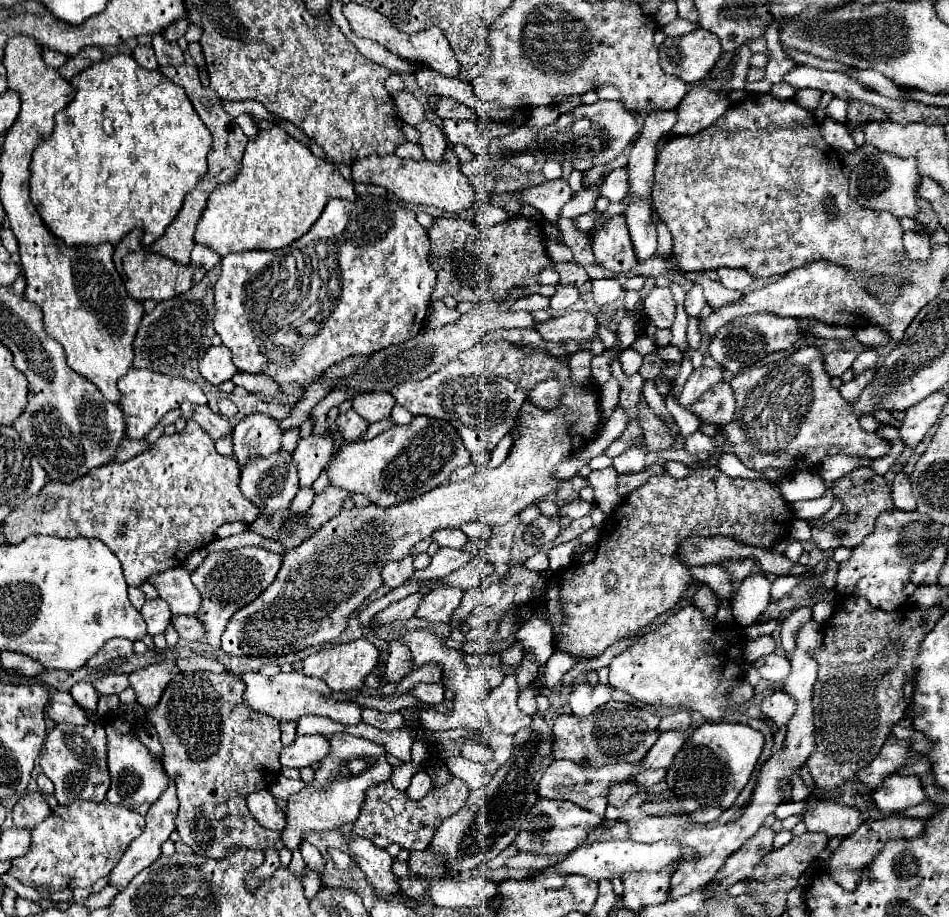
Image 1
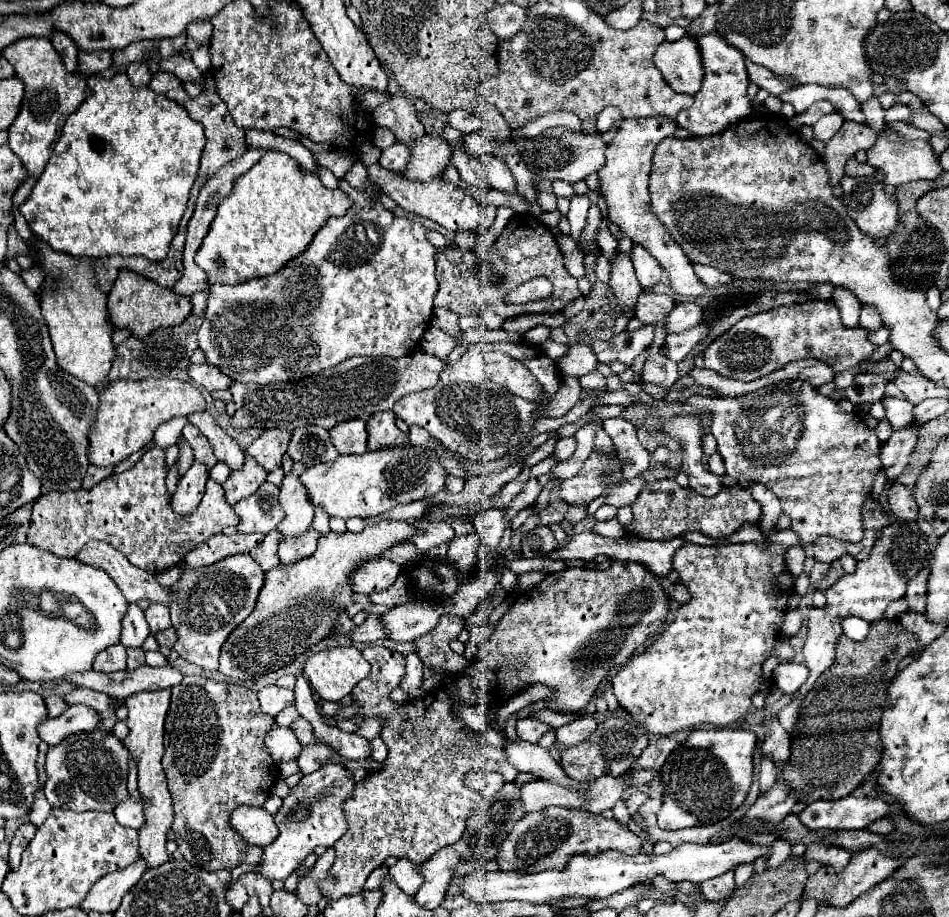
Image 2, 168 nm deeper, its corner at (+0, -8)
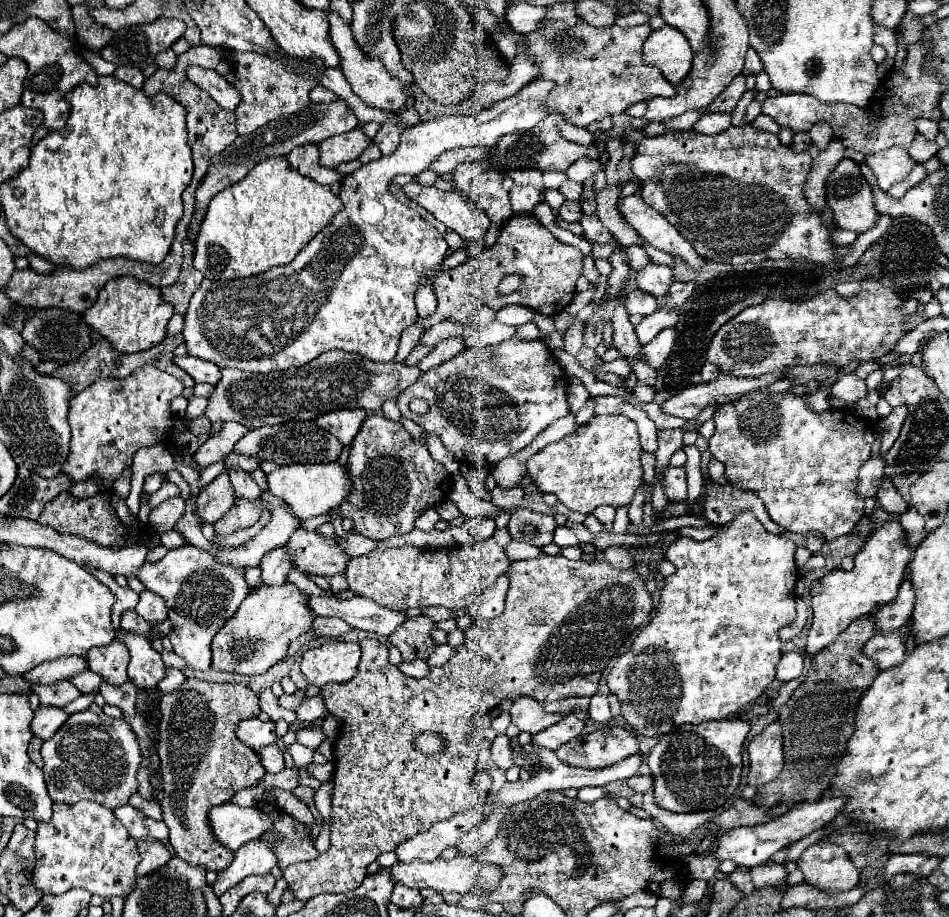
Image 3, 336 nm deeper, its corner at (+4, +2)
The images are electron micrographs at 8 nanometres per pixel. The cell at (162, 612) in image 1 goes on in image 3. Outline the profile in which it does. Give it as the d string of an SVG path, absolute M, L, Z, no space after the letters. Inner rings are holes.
M143 591L139 595L139 603L135 607L135 611L145 619L145 621L153 621L153 623L161 623L167 619L167 605L165 599L161 595L155 595L151 591Z

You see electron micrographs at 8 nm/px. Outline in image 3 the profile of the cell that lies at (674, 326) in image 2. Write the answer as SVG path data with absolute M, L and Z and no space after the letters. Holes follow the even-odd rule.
M655 311L649 317L643 317L643 321L639 323L639 327L635 327L635 333L639 337L639 343L645 345L649 343L659 331L663 331L665 327L673 327L675 325L675 313L663 313L663 311Z

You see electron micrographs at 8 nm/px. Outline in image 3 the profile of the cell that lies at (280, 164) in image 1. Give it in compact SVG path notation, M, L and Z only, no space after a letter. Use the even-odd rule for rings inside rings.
M271 157L267 161L257 163L245 179L235 185L219 191L207 209L207 217L201 223L201 233L195 241L195 269L203 273L207 279L237 279L259 275L271 267L287 265L295 255L323 229L333 217L343 209L343 203L337 195L331 193L327 185L319 185L309 177L303 177L297 169L293 169L285 157Z

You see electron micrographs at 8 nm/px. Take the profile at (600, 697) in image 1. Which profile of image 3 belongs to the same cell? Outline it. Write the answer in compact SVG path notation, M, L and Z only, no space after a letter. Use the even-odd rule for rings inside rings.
M567 713L559 723L543 729L543 731L537 733L537 735L533 735L531 743L533 743L535 747L543 747L543 749L555 751L559 745L563 745L563 743L579 737L581 731L583 731L583 727L585 727L583 721L579 721L573 713Z

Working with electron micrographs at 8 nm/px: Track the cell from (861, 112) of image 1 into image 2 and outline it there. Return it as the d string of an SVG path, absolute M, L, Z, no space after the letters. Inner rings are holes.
M845 121L843 127L827 141L823 161L827 165L831 185L837 185L845 175L845 161L855 155L859 149L869 149L871 143L877 139L877 131L865 123Z

